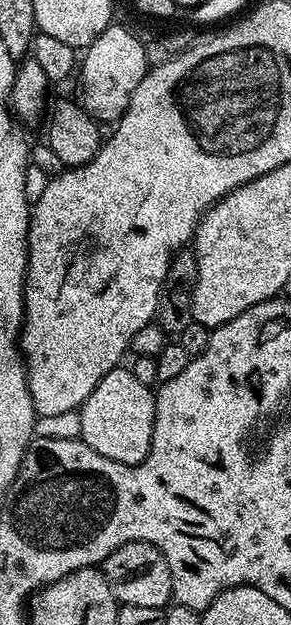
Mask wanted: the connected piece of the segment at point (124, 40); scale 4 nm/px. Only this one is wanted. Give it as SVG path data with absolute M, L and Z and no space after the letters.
M110 23L109 27L84 49L79 60L79 77L81 76L81 96L79 103L87 115L98 122L110 120L116 122L127 110L135 86L143 82L147 71L145 62L145 44L137 41L123 25Z

